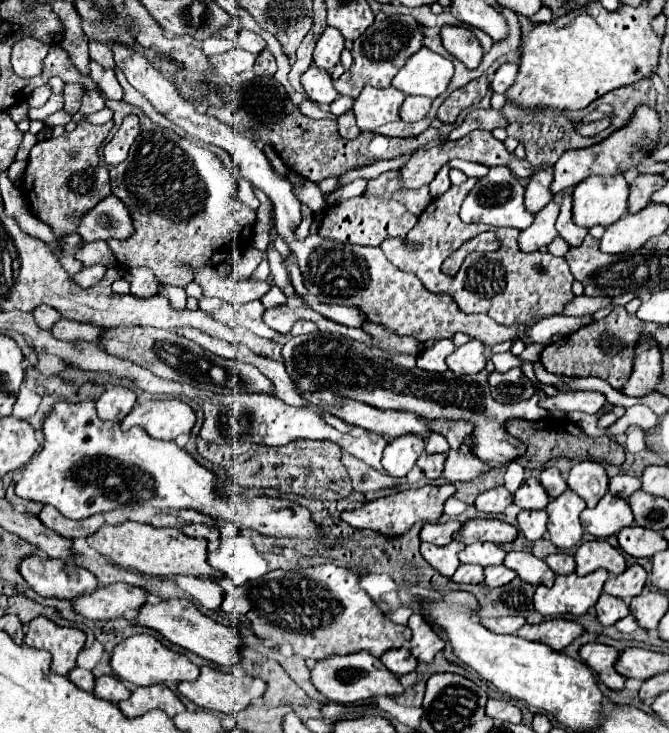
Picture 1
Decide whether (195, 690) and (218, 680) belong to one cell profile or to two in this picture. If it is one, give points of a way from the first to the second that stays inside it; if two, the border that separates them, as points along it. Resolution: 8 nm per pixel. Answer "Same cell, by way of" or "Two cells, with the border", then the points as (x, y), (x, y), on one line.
Same cell, by way of (209, 690)

